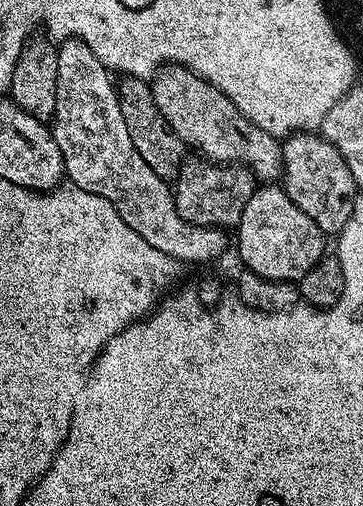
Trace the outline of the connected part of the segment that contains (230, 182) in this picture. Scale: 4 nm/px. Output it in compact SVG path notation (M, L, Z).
M190 156L178 170L172 189L179 216L185 221L194 226L236 228L240 224L240 216L244 216L244 204L248 204L254 194L256 179L244 166L211 164L201 157Z

